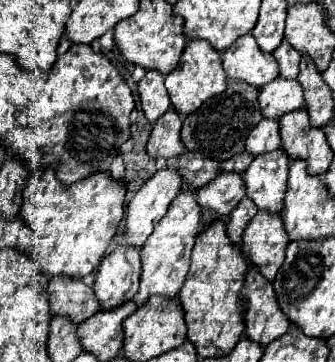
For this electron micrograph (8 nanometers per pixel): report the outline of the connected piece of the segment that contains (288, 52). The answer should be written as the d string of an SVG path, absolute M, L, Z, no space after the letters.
M283 39L281 45L273 51L275 59L279 61L279 75L285 79L297 79L297 71L299 71L299 63L301 63L301 53L297 49L293 49L293 45Z

